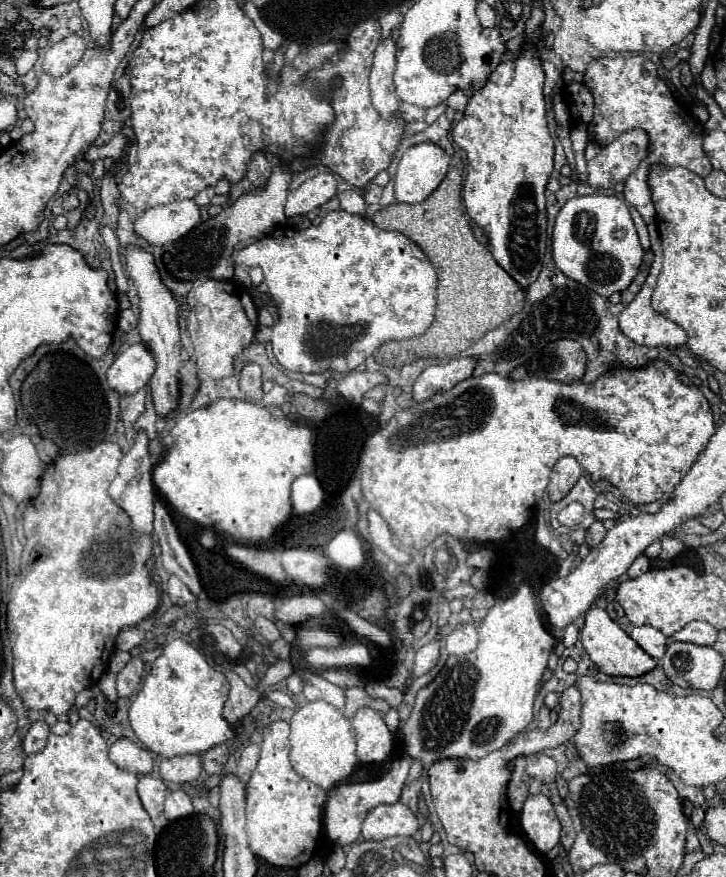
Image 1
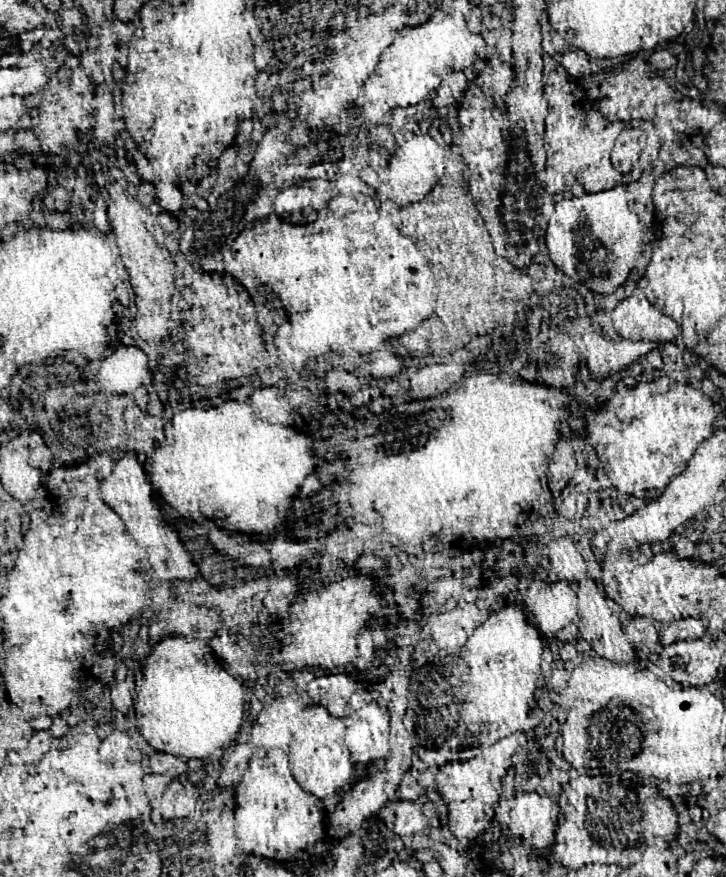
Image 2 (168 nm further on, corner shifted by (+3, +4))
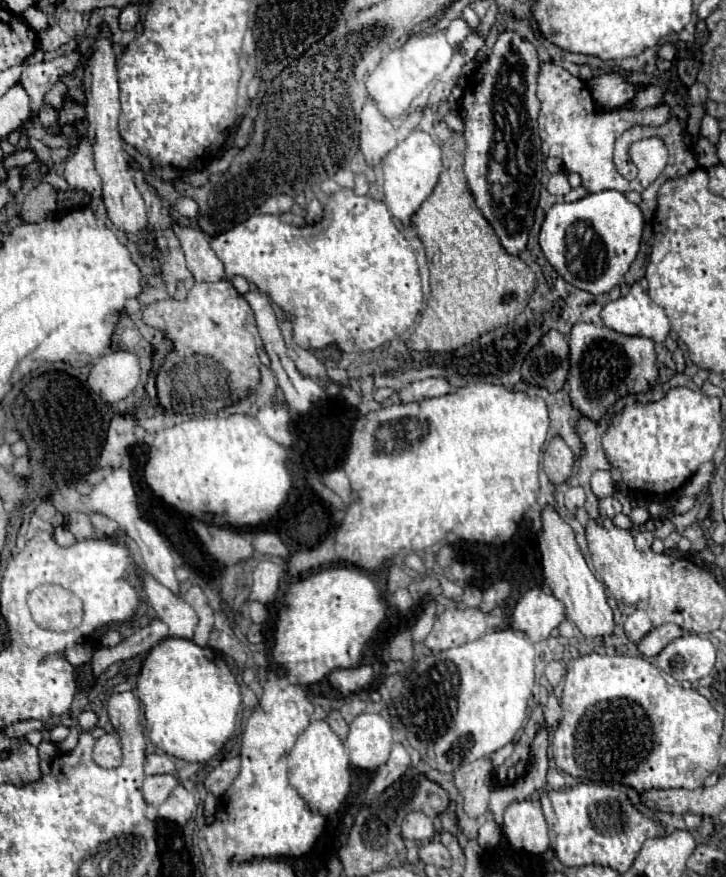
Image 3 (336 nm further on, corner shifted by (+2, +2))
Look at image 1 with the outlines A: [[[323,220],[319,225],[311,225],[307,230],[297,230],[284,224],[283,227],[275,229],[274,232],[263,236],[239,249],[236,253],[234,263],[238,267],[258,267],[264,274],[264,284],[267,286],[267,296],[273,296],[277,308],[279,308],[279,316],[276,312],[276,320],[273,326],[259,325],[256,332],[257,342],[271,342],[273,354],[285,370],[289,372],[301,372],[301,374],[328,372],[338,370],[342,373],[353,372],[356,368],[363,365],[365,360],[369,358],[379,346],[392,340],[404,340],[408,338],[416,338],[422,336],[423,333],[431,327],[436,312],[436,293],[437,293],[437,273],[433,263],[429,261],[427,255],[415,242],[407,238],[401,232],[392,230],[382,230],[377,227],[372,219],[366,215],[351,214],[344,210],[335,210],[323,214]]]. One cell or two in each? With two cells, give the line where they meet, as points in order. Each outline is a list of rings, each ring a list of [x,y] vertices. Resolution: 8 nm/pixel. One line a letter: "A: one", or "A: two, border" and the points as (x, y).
A: one

